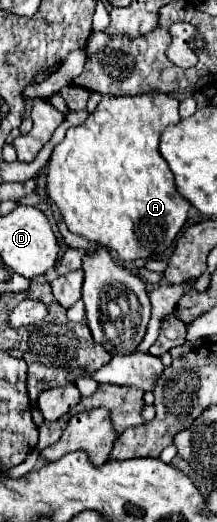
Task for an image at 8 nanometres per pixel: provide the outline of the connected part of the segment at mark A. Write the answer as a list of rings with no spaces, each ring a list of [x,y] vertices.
[[[145,93],[145,95],[137,95],[137,97],[103,97],[101,103],[97,105],[97,109],[87,117],[87,121],[79,127],[71,127],[65,135],[65,139],[53,149],[51,153],[51,159],[49,159],[49,171],[47,171],[47,193],[49,197],[53,199],[53,203],[59,207],[59,211],[63,213],[65,217],[65,225],[71,233],[75,235],[81,235],[89,241],[95,241],[95,243],[103,243],[105,247],[113,249],[121,261],[137,261],[137,259],[149,259],[153,257],[155,253],[167,249],[173,239],[177,237],[177,233],[183,229],[185,221],[187,221],[187,215],[189,215],[189,209],[191,209],[191,203],[187,203],[187,199],[183,199],[183,195],[179,195],[177,187],[175,187],[175,179],[173,179],[173,173],[169,169],[169,165],[165,163],[165,159],[161,157],[159,153],[159,137],[161,133],[165,131],[165,127],[169,125],[175,125],[181,121],[179,117],[179,101],[173,97],[173,95],[163,95],[163,93]]]

